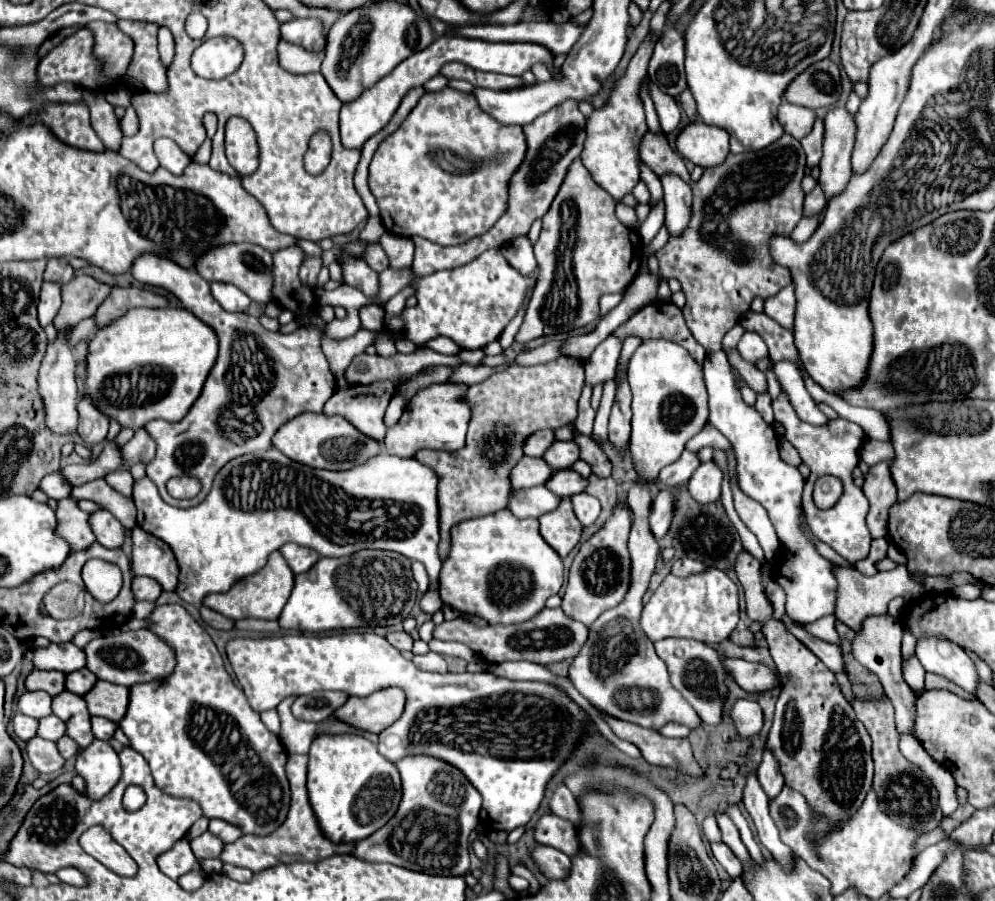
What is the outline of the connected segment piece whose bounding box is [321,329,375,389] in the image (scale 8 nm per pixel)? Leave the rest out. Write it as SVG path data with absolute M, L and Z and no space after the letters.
M359 329L359 333L355 333L353 337L341 341L325 339L325 337L321 339L323 353L331 365L331 373L335 375L339 389L349 387L349 381L345 379L345 369L349 367L351 359L357 353L363 353L371 345L371 341L375 341L375 331L367 331L367 329Z

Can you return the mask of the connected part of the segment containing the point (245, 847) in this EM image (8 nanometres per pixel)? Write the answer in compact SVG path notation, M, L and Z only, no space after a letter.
M289 753L287 761L287 777L291 785L291 809L285 819L285 823L267 837L255 837L255 835L241 835L237 841L225 845L221 853L223 863L231 863L237 867L251 869L253 873L263 871L267 867L273 867L277 863L293 863L293 861L323 861L333 855L351 853L357 843L331 843L331 839L323 837L323 831L319 829L315 811L311 809L309 797L307 797L307 755L295 755Z

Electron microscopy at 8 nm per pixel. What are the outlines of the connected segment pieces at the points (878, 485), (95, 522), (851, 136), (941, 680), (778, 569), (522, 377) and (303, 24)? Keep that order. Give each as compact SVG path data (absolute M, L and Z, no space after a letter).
M881 461L873 465L863 485L863 493L871 505L867 515L867 527L873 539L887 535L887 515L891 505L897 501L897 489L889 465L891 465L889 461Z
M99 509L91 513L89 525L103 547L117 549L123 545L123 525L107 509Z
M835 107L825 117L823 157L819 183L827 201L841 193L851 175L851 149L855 145L855 117L845 107Z
M926 672L925 674L925 689L921 693L917 693L915 691L913 691L913 693L915 693L915 696L918 698L925 691L928 691L931 689L946 689L951 692L954 692L955 694L967 700L976 700L976 697L974 696L974 694L967 693L961 687L958 687L957 685L955 685L955 683L953 683L952 681L949 681L948 679L945 679L944 677L935 675L929 672Z
M723 351L707 355L707 359L703 363L703 375L705 375L707 393L709 393L709 423L713 427L717 427L733 443L733 451L735 451L735 457L737 457L737 475L739 475L741 491L745 495L749 495L751 499L759 501L767 509L769 519L771 519L771 523L773 523L773 527L777 531L777 537L779 537L779 543L781 543L781 549L783 549L783 557L773 567L773 581L777 585L781 585L785 595L787 595L787 603L785 603L787 615L793 621L799 621L799 623L811 623L811 621L817 621L817 619L821 619L825 615L833 615L833 611L835 611L835 589L837 589L837 581L835 581L835 573L833 573L835 563L831 563L829 559L821 557L819 551L815 549L815 543L801 529L807 523L805 521L807 517L805 517L803 505L801 505L801 493L803 493L803 485L805 485L803 475L799 473L797 467L785 463L779 457L777 433L773 431L771 425L767 425L761 419L761 415L753 407L749 407L741 399L741 393L735 389L735 381L733 381L733 375L731 375L727 355Z
M561 357L559 361L551 361L547 365L535 365L535 367L521 367L521 365L513 363L507 371L495 373L489 379L469 387L465 399L473 407L473 417L469 423L467 443L463 449L459 449L455 453L425 451L425 453L413 455L413 459L419 459L423 465L431 467L439 477L437 501L439 501L439 533L441 533L439 559L441 561L447 559L449 529L453 525L457 525L463 519L483 517L483 515L489 515L489 513L495 513L495 511L507 507L507 497L511 493L509 471L523 457L523 451L521 451L523 441L537 429L559 429L559 427L565 427L567 423L575 421L577 401L581 397L583 381L585 381L583 363L573 357Z
M291 19L287 23L281 23L281 39L299 43L307 49L319 49L325 45L323 27L317 19Z

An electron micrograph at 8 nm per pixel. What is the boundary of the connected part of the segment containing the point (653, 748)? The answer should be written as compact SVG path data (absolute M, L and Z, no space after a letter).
M599 711L603 721L613 729L619 739L635 743L643 759L653 765L667 765L667 767L681 767L691 775L701 775L701 767L697 765L689 739L667 739L659 735L655 729L643 729L641 725L631 725L629 721L619 721L615 717L607 717L607 713Z

